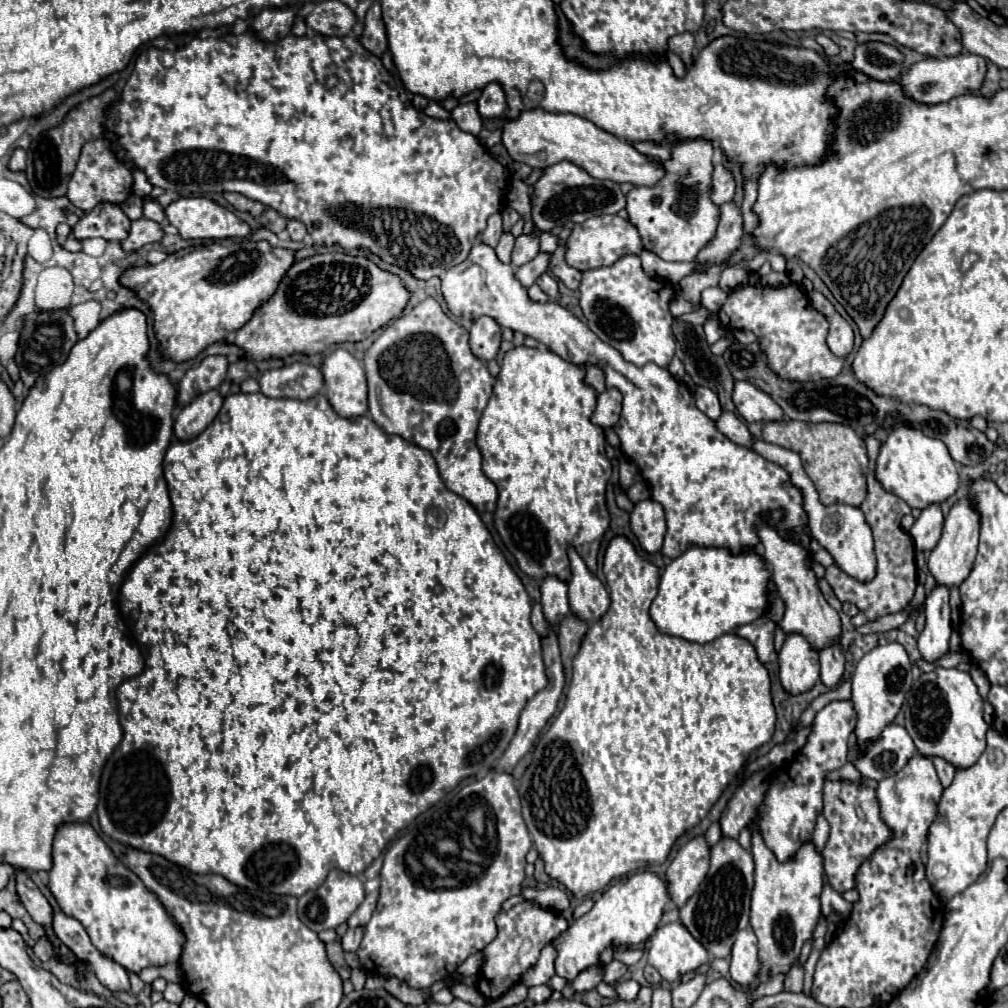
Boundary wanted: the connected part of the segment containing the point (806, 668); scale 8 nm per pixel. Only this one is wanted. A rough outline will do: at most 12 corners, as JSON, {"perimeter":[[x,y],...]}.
{"perimeter":[[801,634],[779,652],[783,690],[797,696],[819,680],[819,654]]}

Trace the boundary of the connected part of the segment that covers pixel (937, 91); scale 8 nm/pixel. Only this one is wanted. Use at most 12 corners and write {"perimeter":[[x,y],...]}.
{"perimeter":[[923,58],[891,82],[921,104],[979,90],[985,58]]}

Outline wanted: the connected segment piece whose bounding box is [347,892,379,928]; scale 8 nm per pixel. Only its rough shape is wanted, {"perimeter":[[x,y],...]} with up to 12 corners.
{"perimeter":[[379,892],[365,896],[347,920],[349,928],[365,926],[377,906]]}

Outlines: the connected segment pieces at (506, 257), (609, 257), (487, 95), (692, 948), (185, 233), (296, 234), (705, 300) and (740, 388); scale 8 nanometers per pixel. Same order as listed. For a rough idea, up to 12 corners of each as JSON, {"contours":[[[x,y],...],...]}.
{"contours":[[[509,232],[501,236],[495,254],[503,264],[511,262],[513,238]],[[617,214],[577,224],[565,260],[583,272],[643,250]],[[487,84],[477,100],[483,120],[501,118],[507,110],[499,84]],[[681,922],[657,928],[647,956],[667,982],[711,958]],[[209,198],[165,214],[185,240],[247,238],[245,220]],[[289,220],[289,238],[301,242],[307,234],[305,224]],[[707,288],[701,304],[711,312],[723,306],[727,294],[719,288]],[[735,382],[733,402],[747,422],[785,418],[773,398]]]}

